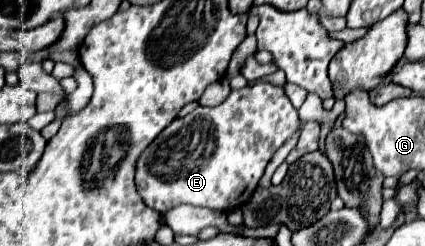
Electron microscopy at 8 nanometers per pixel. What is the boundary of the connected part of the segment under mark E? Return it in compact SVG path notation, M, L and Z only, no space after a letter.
M256 82L242 90L232 90L230 96L214 108L198 106L184 118L170 122L144 150L136 162L136 190L144 204L156 212L166 212L178 204L206 206L212 210L230 210L242 206L256 190L266 164L274 152L298 130L300 118L288 100L284 88L266 82Z

